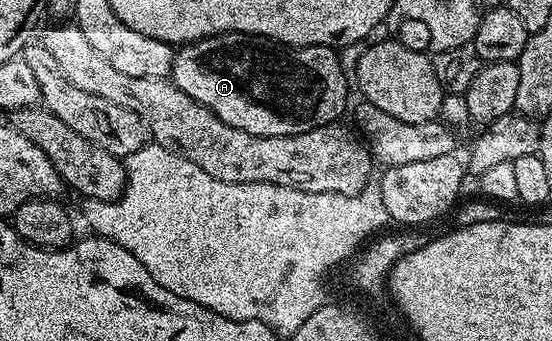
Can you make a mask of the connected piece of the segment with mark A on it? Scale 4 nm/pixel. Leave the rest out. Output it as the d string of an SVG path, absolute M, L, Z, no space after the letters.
M229 32L227 34L216 34L213 38L203 38L191 44L184 44L175 51L172 59L172 73L170 81L172 85L177 86L182 92L186 92L186 96L190 96L194 100L198 100L198 104L202 104L210 112L214 112L214 116L218 116L218 120L222 120L226 124L230 124L230 128L242 128L242 132L250 132L256 138L269 138L270 136L294 136L302 132L310 132L319 126L330 126L337 121L336 118L344 110L344 105L348 102L348 82L350 86L350 78L344 75L344 70L340 67L340 58L335 49L331 46L301 46L292 48L283 44L273 44L271 41L255 37L251 34L238 34Z

